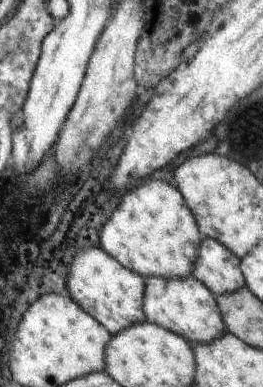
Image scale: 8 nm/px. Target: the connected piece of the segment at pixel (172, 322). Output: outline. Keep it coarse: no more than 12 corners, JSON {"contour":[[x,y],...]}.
{"contour":[[194,276],[144,278],[146,320],[190,344],[228,332]]}

